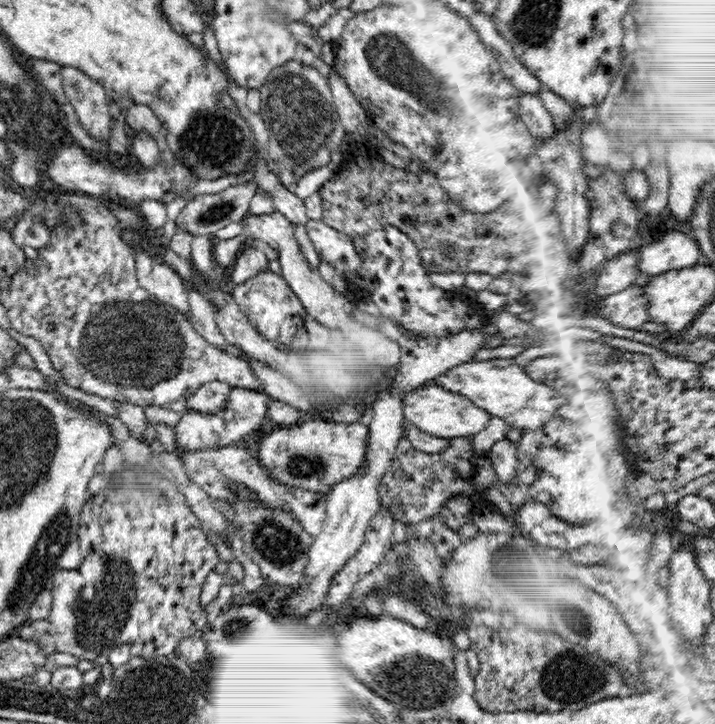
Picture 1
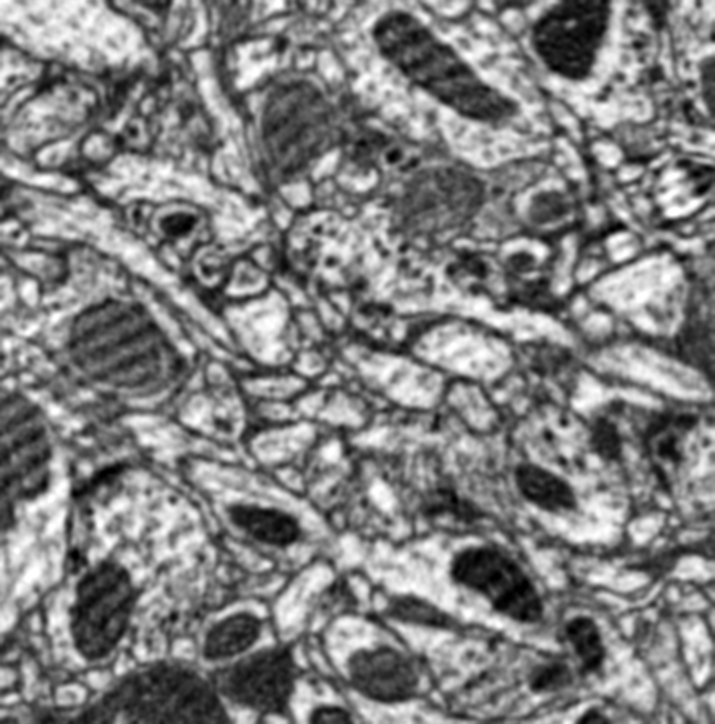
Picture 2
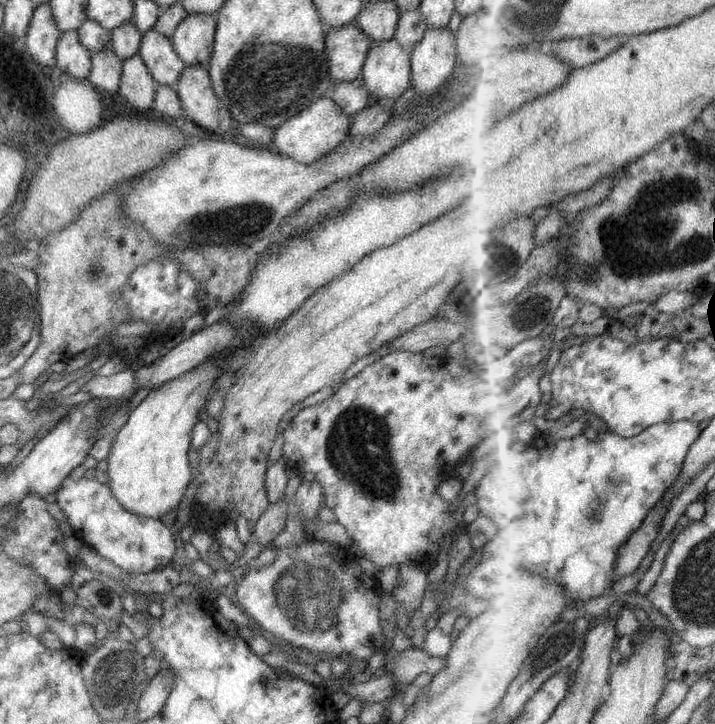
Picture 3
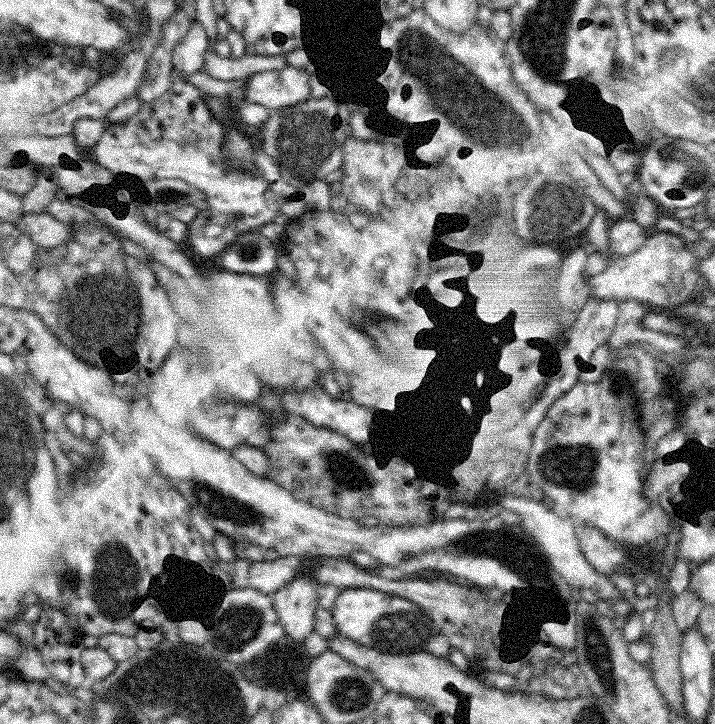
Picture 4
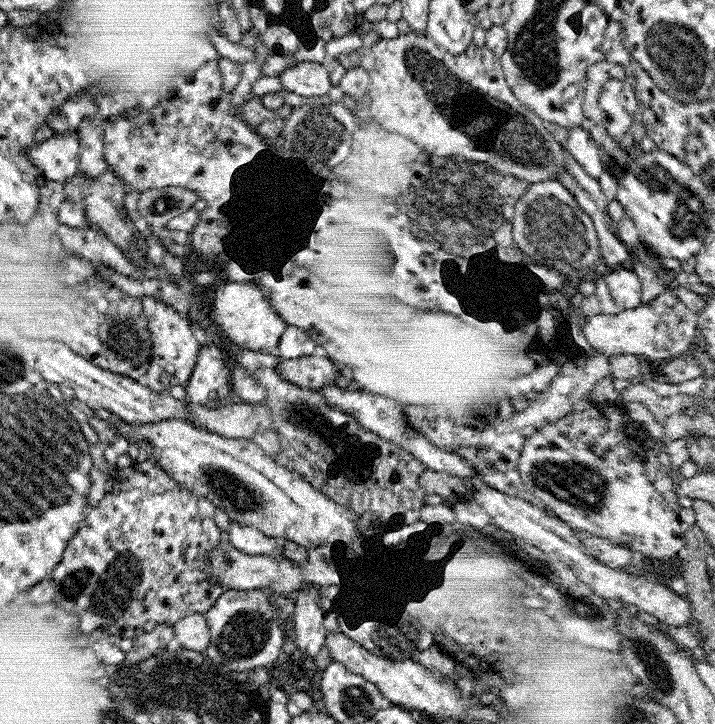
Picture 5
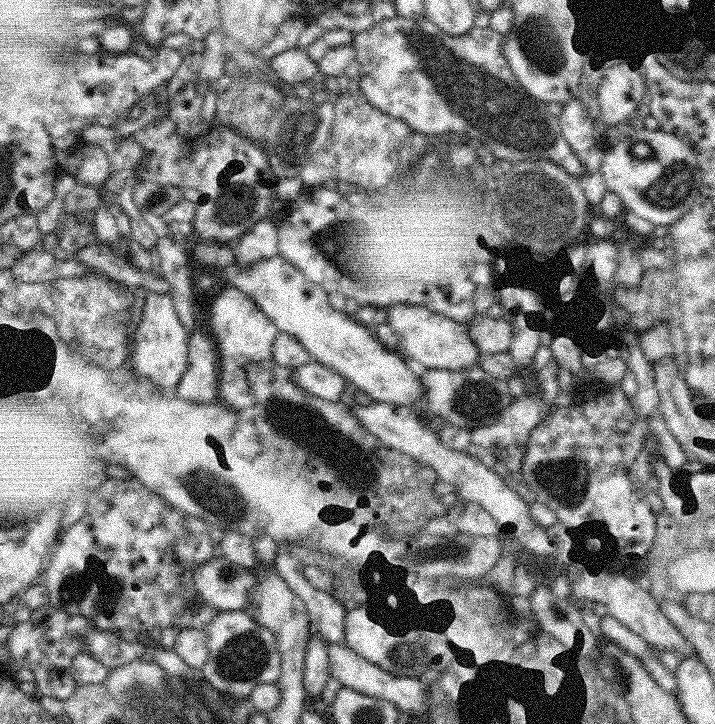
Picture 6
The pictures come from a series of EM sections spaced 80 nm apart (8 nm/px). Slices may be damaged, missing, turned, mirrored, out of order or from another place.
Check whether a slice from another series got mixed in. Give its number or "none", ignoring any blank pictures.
3

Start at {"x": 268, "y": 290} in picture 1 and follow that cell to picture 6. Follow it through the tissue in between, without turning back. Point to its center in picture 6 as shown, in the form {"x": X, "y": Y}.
{"x": 246, "y": 337}

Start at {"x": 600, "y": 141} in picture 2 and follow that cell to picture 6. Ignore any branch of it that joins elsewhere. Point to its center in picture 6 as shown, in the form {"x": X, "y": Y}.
{"x": 579, "y": 130}

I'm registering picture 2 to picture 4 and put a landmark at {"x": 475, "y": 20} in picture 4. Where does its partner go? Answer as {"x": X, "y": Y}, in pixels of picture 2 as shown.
{"x": 475, "y": 16}

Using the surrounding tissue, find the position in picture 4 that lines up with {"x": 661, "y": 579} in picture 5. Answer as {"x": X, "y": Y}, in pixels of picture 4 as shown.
{"x": 631, "y": 580}

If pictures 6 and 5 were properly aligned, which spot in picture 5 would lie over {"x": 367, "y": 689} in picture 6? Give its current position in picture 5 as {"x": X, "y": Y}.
{"x": 356, "y": 670}

